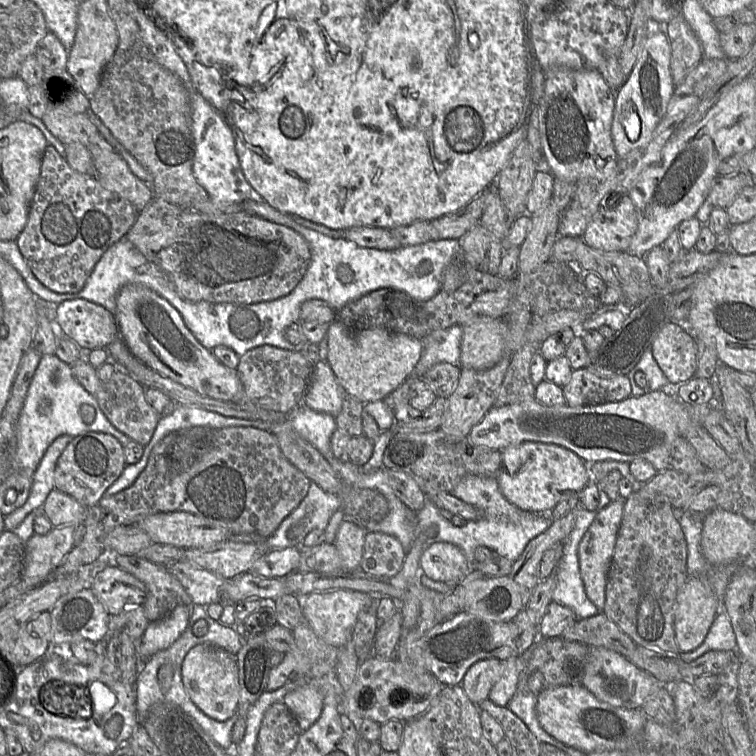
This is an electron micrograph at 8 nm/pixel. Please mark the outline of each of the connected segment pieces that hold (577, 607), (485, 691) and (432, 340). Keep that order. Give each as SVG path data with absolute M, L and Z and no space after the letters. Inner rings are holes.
M600 488L596 509L590 511L582 506L576 509L574 527L564 542L564 554L555 569L556 586L552 601L571 609L577 619L600 612L586 596L579 569L578 546L597 513L610 502L609 496Z
M486 658L477 661L467 670L461 686L475 705L488 699L492 686L502 674L502 666L501 660Z
M452 325L445 329L435 330L421 341L423 350L410 377L422 378L434 365L442 362L459 365L463 329Z

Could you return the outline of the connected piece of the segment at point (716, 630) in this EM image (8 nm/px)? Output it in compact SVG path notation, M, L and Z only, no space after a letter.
M720 611L702 644L692 651L680 650L677 654L684 662L690 663L709 651L736 651L736 649L736 636L729 615L726 611Z

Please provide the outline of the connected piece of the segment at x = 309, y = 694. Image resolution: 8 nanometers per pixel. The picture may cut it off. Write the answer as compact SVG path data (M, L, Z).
M305 685L287 693L283 702L302 731L305 731L320 717L324 707L324 695L313 685Z

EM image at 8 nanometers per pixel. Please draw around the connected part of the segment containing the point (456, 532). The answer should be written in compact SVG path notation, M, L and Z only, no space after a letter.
M466 475L450 492L458 499L476 507L482 514L478 520L467 521L464 526L457 527L451 520L441 515L441 510L427 498L423 508L417 512L418 531L424 532L432 525L438 527L438 534L434 538L427 538L427 546L437 542L449 542L458 546L464 553L468 564L475 566L474 552L478 546L486 546L503 557L515 562L523 553L527 544L536 536L543 533L551 524L550 513L537 514L524 511L502 494L497 479L494 476Z

